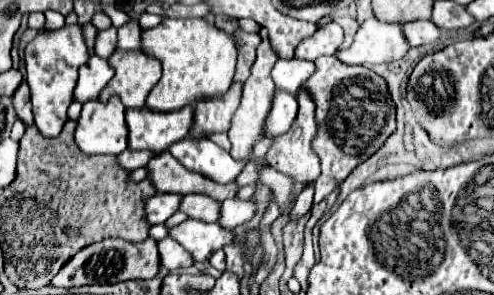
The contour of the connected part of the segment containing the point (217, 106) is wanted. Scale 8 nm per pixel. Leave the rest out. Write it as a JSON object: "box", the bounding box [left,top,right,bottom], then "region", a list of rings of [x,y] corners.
{"box":[190,83,242,139],"region":[[[232,83],[228,97],[222,97],[220,101],[204,101],[204,105],[196,105],[190,137],[204,139],[212,133],[228,131],[236,105],[240,105],[240,95],[242,95],[242,85]]]}

